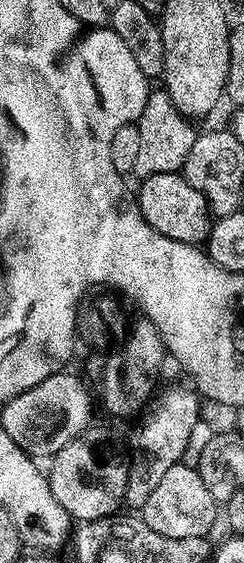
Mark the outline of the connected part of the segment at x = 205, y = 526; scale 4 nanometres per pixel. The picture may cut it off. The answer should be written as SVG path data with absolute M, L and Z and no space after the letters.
M181 463L170 467L158 487L150 491L142 506L142 520L150 527L150 531L158 532L169 539L207 538L216 521L216 509L218 502L214 495L210 495L206 483L202 483L199 468Z

